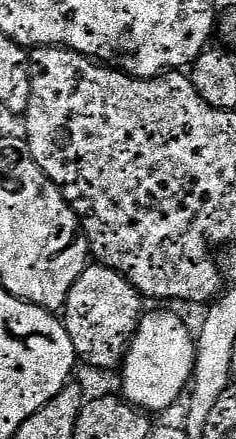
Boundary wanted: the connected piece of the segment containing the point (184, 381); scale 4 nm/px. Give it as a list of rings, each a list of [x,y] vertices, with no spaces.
[[[186,321],[179,325],[179,342],[137,342],[131,340],[127,355],[123,357],[122,397],[144,412],[167,410],[192,385],[195,368],[197,338],[191,335]]]

